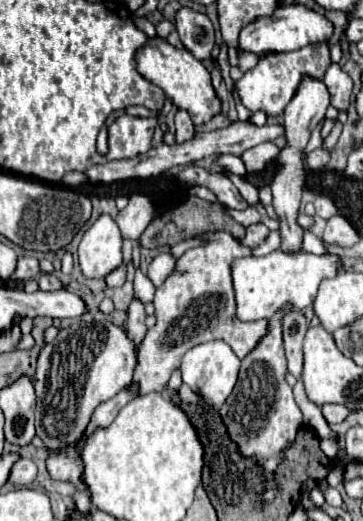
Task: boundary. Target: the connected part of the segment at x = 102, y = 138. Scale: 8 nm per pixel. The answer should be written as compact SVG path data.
M118 110L113 112L106 120L103 127L101 127L101 131L97 136L97 153L99 155L105 155L108 151L108 128L111 126L111 123L115 121L118 117L123 115L123 110Z

